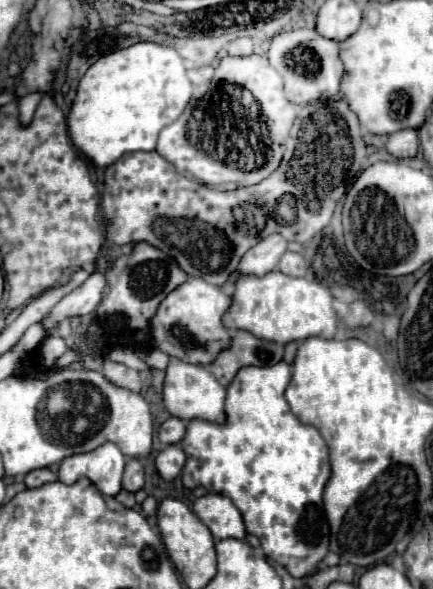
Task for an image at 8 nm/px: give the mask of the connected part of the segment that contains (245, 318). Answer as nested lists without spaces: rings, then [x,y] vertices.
[[[273,270],[261,278],[241,274],[235,282],[233,302],[223,314],[223,326],[233,330],[247,330],[257,338],[287,344],[311,336],[333,338],[337,330],[337,316],[333,310],[333,296],[325,284],[307,278],[293,278]]]

